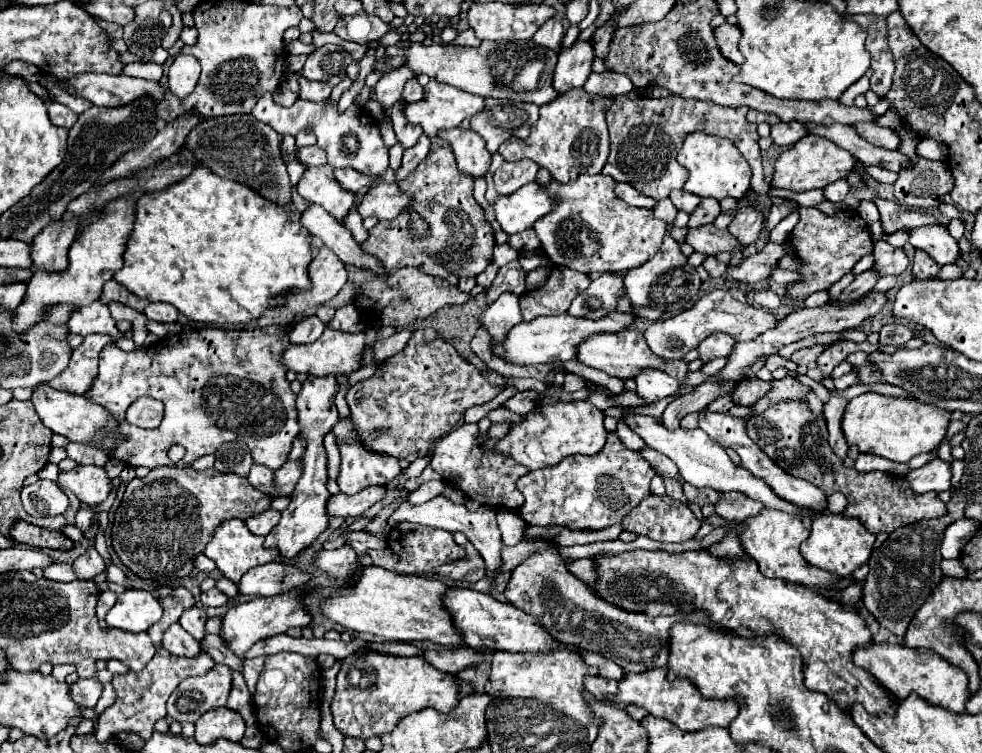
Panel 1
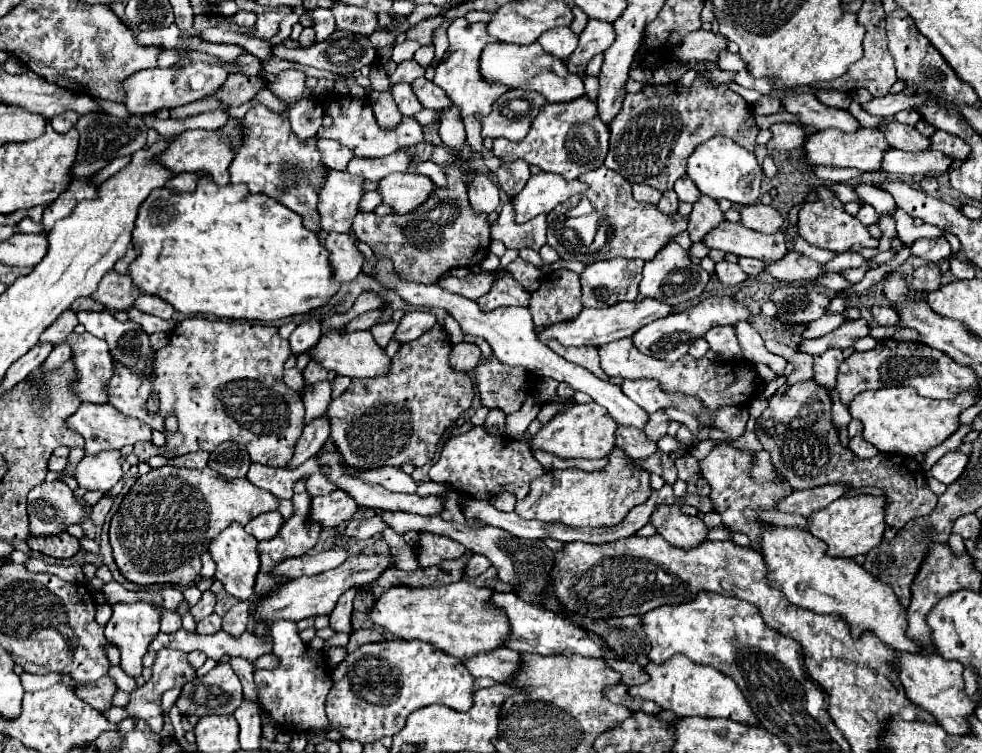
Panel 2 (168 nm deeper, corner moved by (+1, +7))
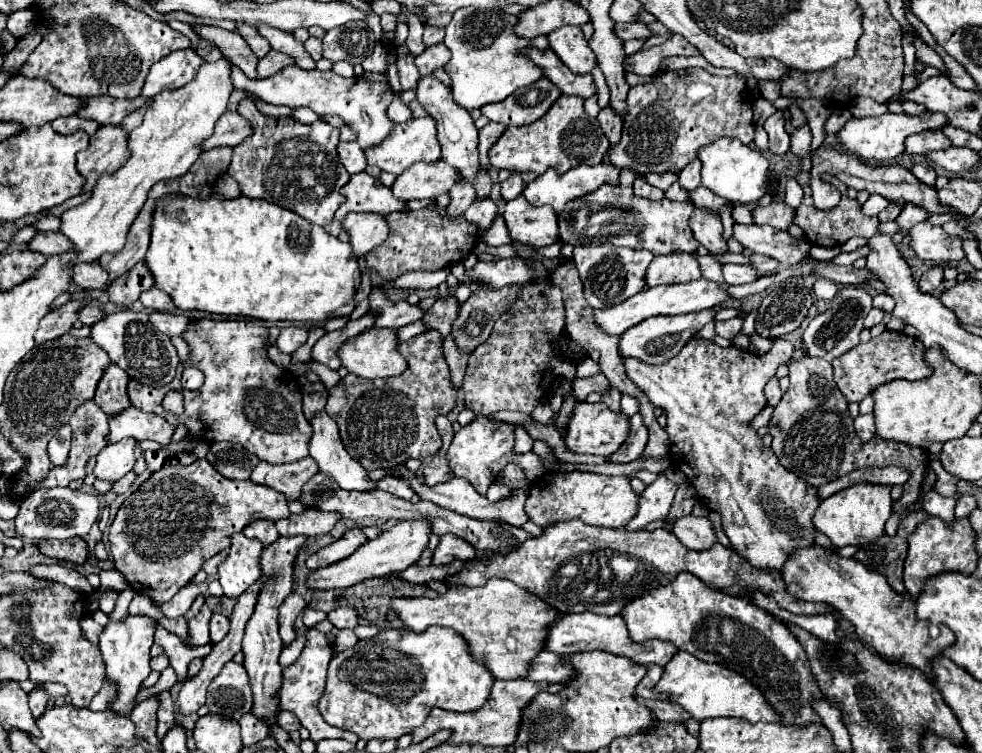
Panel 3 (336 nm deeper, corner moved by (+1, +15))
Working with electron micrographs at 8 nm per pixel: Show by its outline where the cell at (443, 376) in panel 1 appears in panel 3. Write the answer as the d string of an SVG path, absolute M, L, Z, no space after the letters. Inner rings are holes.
M431 329L407 343L399 343L399 353L407 357L409 363L401 377L365 381L349 373L339 385L329 389L325 411L337 421L347 453L367 471L391 469L409 459L429 459L429 455L437 453L441 447L435 417L447 415L455 407L457 391L449 379L439 331Z

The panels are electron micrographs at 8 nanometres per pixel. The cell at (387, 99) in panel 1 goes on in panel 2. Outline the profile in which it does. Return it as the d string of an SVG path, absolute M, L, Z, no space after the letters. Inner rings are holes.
M411 59L411 61L403 61L403 63L397 65L395 73L389 77L389 85L397 83L397 81L407 81L407 83L411 83L411 81L415 81L417 77L423 77L423 75L425 75L425 69L419 67L417 61L413 61L413 59Z

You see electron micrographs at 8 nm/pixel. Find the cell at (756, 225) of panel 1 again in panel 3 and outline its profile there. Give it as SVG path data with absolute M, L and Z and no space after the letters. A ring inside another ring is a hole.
M771 203L767 207L757 205L753 209L753 219L759 225L771 225L775 229L783 229L785 231L785 229L789 229L789 225L795 219L795 209L791 209L785 203Z

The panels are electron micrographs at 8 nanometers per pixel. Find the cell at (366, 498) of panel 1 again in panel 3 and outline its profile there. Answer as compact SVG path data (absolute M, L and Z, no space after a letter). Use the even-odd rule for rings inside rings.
M305 509L305 513L301 515L291 515L289 519L275 521L275 527L281 537L303 535L311 539L317 535L327 535L339 519L341 515L337 513L321 513L317 509Z

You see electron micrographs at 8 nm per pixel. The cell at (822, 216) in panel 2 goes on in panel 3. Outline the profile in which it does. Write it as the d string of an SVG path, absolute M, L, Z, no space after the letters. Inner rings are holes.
M797 173L795 175L797 183L801 185L803 189L803 201L801 205L797 207L797 217L795 217L795 223L803 229L807 241L811 241L813 245L821 245L821 247L839 247L843 245L847 239L859 235L859 237L873 237L877 233L877 227L879 227L879 219L877 217L867 217L861 213L861 205L857 203L857 199L849 199L847 197L847 187L841 185L837 179L831 179L833 185L841 191L841 201L837 207L829 209L829 211L819 211L815 209L813 205L813 199L811 199L811 189L809 189L809 173Z

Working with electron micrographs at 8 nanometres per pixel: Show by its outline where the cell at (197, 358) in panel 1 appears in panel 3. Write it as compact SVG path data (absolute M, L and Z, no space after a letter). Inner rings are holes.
M199 319L189 325L183 339L191 347L191 359L179 365L177 377L167 387L151 389L135 379L129 381L129 399L133 407L163 415L171 425L179 421L185 423L195 441L239 443L267 463L293 463L309 455L311 423L301 409L299 383L291 371L285 369L283 375L283 369L267 357L265 327L251 321ZM185 367L199 367L205 373L205 383L199 391L181 387L181 373ZM171 389L183 393L183 415L173 415L163 409L163 397Z

